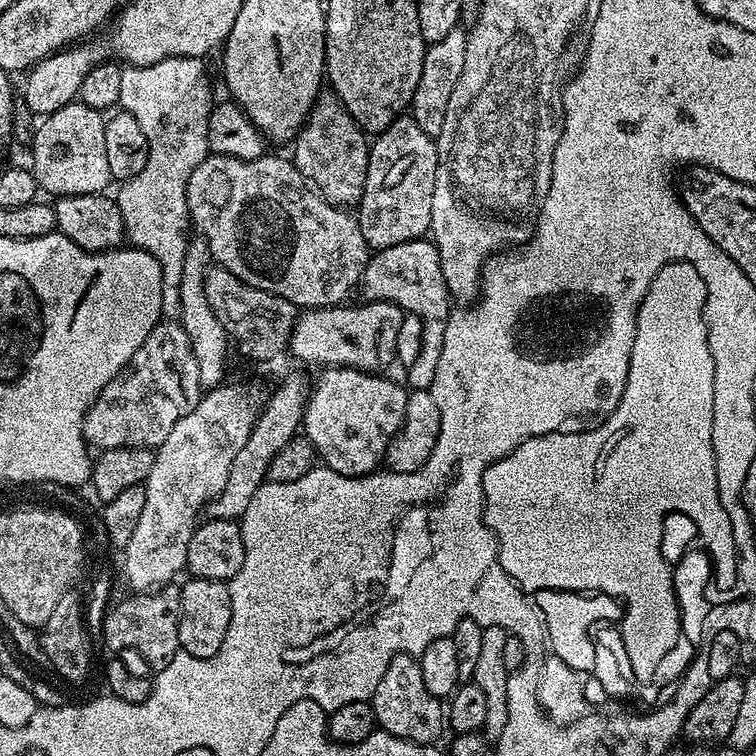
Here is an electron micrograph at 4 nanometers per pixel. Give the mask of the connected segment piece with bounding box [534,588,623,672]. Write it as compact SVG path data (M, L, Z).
M547 588L534 594L534 603L543 614L544 626L551 633L546 642L556 645L556 651L563 660L567 660L574 672L592 665L592 648L591 644L588 644L587 631L601 622L616 622L623 617L621 603L615 597L604 593L593 593L590 597L587 593Z

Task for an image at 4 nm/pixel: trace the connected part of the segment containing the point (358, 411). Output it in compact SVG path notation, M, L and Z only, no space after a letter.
M325 367L320 377L315 377L312 385L312 392L308 395L308 405L304 411L304 423L302 425L303 435L316 450L317 457L329 468L343 476L367 476L381 467L382 461L388 455L388 443L396 437L396 432L404 424L404 415L408 405L409 389L403 383L395 384L392 380L387 380L387 375L373 374L371 372L360 372L357 368Z

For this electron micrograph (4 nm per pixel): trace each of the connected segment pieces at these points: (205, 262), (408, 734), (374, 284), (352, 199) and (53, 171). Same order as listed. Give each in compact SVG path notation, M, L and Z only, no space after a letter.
M193 235L187 244L186 261L182 266L181 285L179 286L180 314L178 322L187 330L190 338L191 349L194 350L194 358L198 363L198 374L201 387L219 387L225 379L226 360L228 358L229 338L227 332L214 312L206 298L205 274L213 263L212 251L204 236Z
M404 652L393 658L390 666L386 666L386 674L382 674L382 682L378 682L378 690L374 690L370 703L381 732L389 732L415 744L436 744L439 736L446 732L446 708L441 697L430 694L430 690L426 690L426 681L422 678L419 659L408 656Z
M421 238L402 242L398 246L373 251L369 255L368 265L362 277L362 292L365 292L365 297L379 298L391 304L400 305L409 316L420 317L420 320L424 323L424 341L418 358L413 364L407 365L408 380L406 379L406 384L409 389L418 392L429 391L434 382L434 374L438 374L438 358L442 354L442 342L446 342L446 321L450 315L448 287L446 286L446 278L442 278L440 255L435 244L432 243L431 239Z
M324 90L317 96L295 138L294 147L290 153L292 163L324 199L337 206L359 205L366 186L370 140L358 122L350 118L350 110L342 106L336 92Z
M79 102L62 106L62 110L54 110L49 116L45 116L39 121L30 147L30 153L32 153L30 167L36 179L36 187L41 193L49 192L52 198L103 193L107 189L104 187L113 183L110 162L106 162L104 121L105 117L98 110Z

